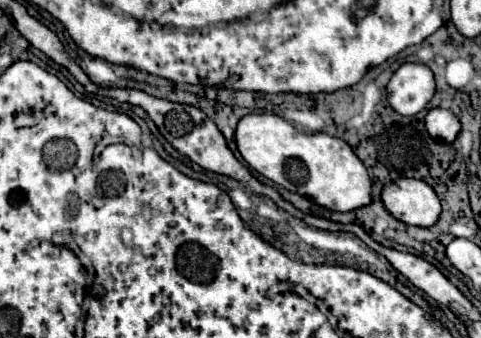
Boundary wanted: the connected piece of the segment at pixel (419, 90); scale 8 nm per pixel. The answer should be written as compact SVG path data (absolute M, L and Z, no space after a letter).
M404 63L386 85L386 101L400 115L420 113L434 95L434 75L422 63Z

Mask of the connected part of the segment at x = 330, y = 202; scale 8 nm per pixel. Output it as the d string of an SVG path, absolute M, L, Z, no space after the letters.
M250 113L236 127L236 145L246 163L280 187L308 197L330 211L348 213L370 203L370 177L362 161L342 141L326 133L306 135L278 115Z

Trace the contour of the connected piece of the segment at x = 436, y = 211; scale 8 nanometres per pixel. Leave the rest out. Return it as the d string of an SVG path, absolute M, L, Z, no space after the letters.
M406 177L384 185L382 203L392 217L418 227L432 227L442 211L438 197L428 183Z

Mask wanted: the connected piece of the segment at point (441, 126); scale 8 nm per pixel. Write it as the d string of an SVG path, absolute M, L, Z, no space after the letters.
M436 107L426 113L426 129L434 139L452 143L460 131L460 121L452 111Z

